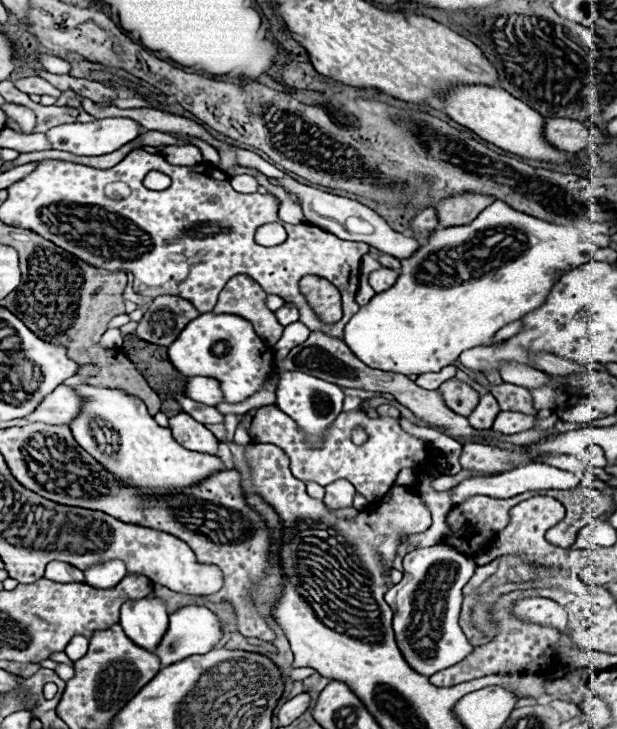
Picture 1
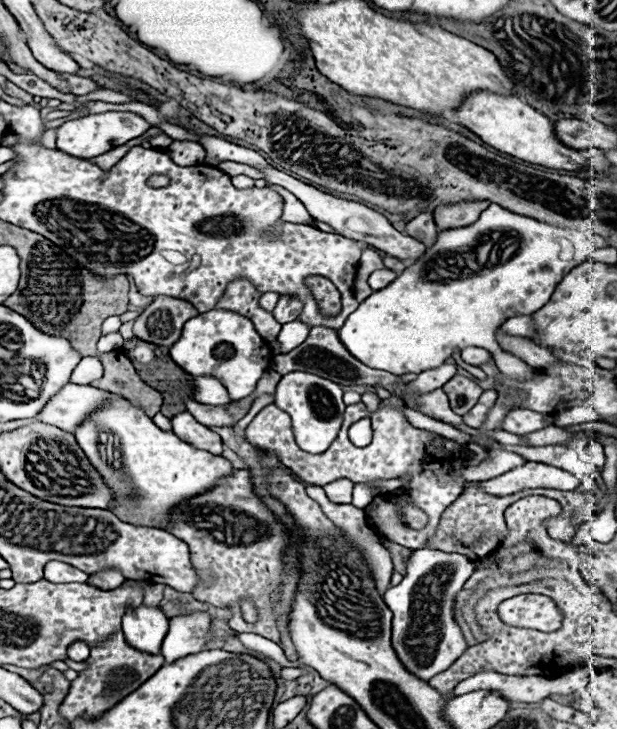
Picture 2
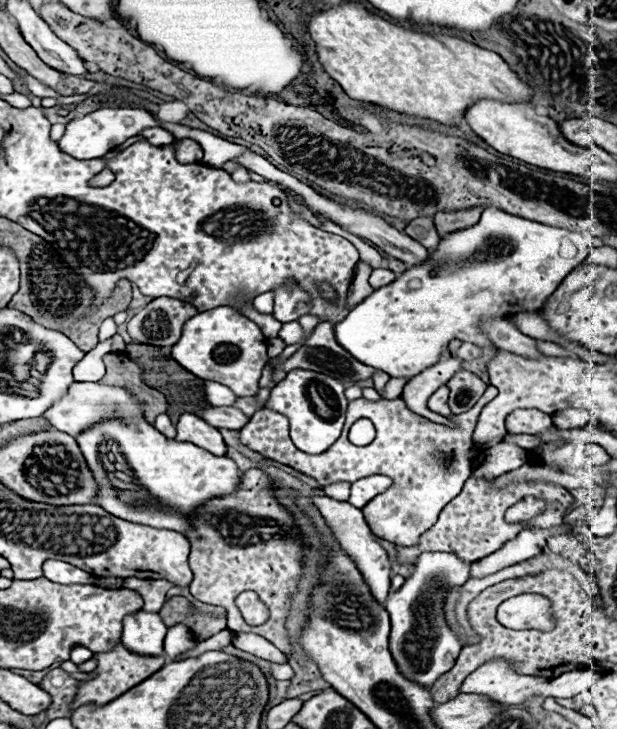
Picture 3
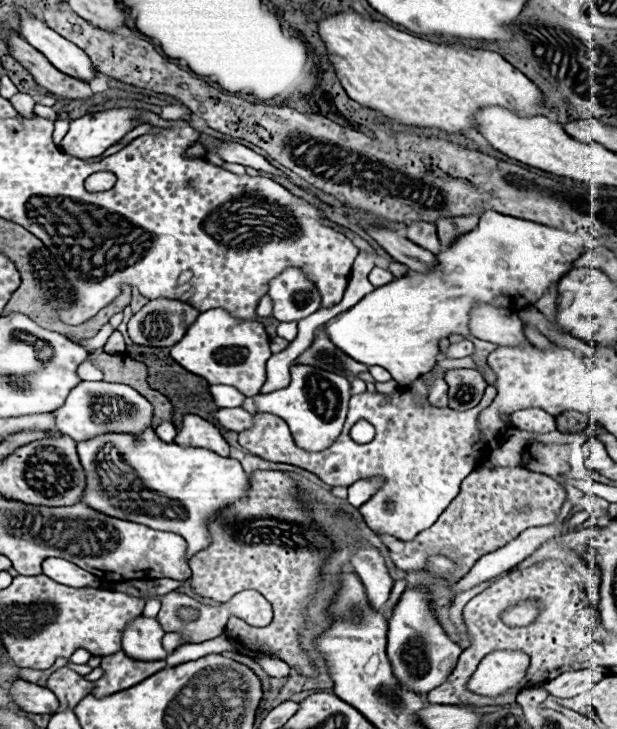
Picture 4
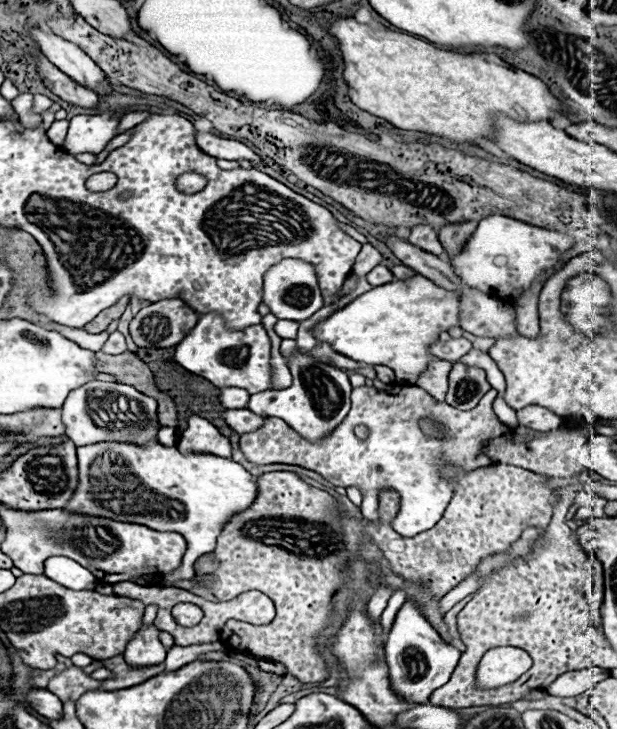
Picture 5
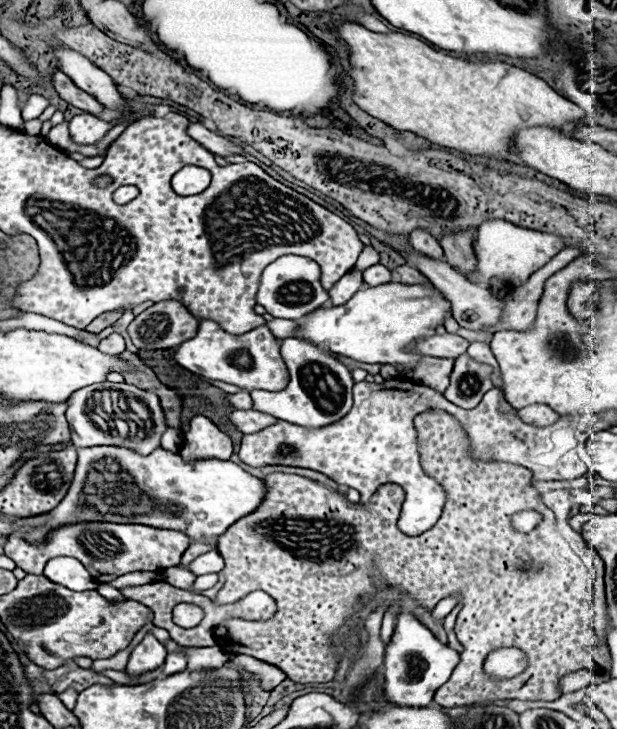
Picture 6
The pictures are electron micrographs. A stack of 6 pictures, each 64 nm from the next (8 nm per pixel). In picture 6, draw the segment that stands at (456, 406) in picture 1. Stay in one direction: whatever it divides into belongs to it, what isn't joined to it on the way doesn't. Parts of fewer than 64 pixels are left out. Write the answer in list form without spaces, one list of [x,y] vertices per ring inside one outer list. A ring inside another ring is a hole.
[[[462,354],[456,358],[454,372],[450,376],[450,386],[446,388],[444,396],[452,404],[458,404],[460,408],[474,408],[482,396],[494,388],[490,376],[494,368],[470,358],[468,354]]]

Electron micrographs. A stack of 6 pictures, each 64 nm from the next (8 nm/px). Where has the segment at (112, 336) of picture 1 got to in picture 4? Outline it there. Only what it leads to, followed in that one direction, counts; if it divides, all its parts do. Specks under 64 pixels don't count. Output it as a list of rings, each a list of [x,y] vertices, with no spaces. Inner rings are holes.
[[[94,350],[92,354],[90,354],[90,360],[86,360],[86,364],[82,364],[77,368],[78,376],[82,376],[82,380],[86,381],[102,381],[104,379],[104,375],[102,371],[98,370],[94,364],[92,364],[92,360],[96,358],[96,354],[100,354],[102,350]]]

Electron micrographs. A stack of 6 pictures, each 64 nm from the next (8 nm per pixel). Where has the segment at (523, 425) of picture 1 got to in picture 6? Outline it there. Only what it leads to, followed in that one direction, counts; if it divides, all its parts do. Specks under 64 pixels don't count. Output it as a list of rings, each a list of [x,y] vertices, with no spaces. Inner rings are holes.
[[[532,404],[532,406],[520,408],[518,414],[522,416],[522,420],[526,420],[526,424],[534,424],[534,426],[546,426],[558,420],[558,414],[546,404]]]

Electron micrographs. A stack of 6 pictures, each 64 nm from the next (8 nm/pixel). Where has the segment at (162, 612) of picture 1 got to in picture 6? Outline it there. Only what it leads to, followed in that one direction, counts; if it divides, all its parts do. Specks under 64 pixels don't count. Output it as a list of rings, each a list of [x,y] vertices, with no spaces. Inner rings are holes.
[[[146,634],[144,640],[132,650],[126,672],[130,676],[140,676],[146,672],[152,672],[156,668],[160,668],[166,660],[166,648],[162,642],[158,642],[154,636]]]

